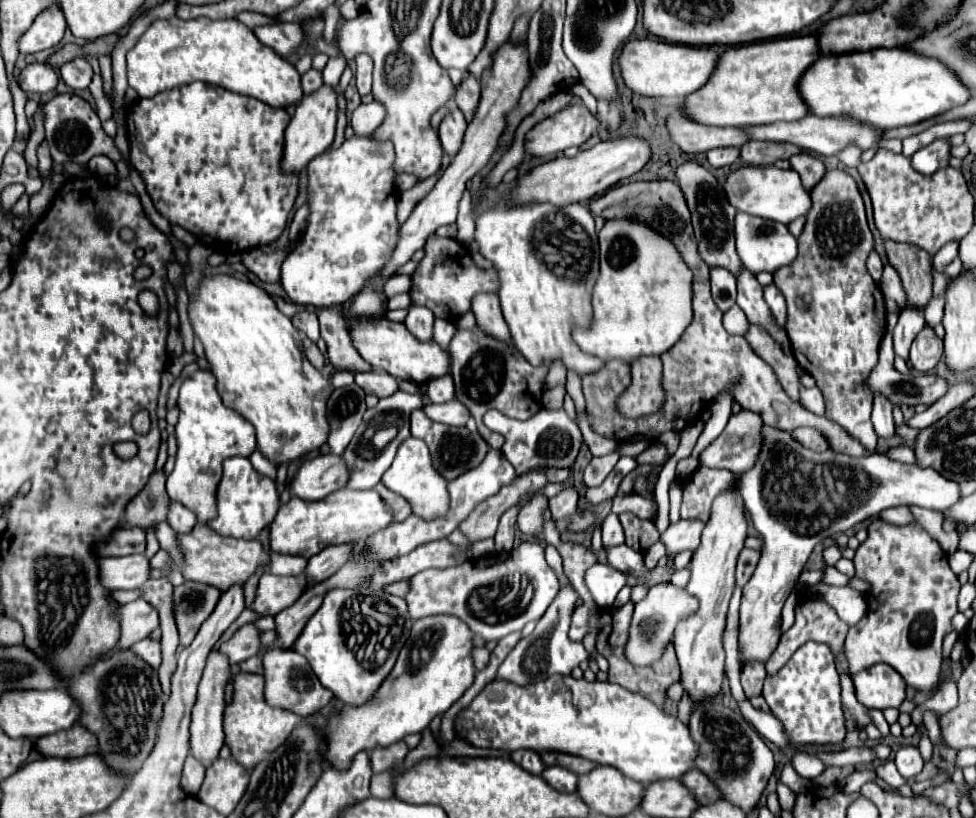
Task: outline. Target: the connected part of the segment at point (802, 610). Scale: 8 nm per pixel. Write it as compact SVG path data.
M798 601L796 605L796 621L794 625L782 635L780 639L780 645L776 647L774 655L770 657L770 663L766 663L766 673L772 675L772 673L778 673L782 667L784 667L784 661L788 661L788 657L804 645L804 641L816 641L816 643L826 643L830 645L830 651L834 655L838 655L842 651L842 645L844 645L844 639L846 639L846 633L848 633L848 625L834 613L834 609L830 609L830 605L822 605L822 601Z

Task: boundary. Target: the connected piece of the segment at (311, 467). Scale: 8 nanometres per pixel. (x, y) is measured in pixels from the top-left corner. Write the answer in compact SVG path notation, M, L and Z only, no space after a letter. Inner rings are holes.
M320 455L308 459L296 473L292 481L292 491L304 501L318 501L326 495L346 487L346 465L342 465L340 457Z

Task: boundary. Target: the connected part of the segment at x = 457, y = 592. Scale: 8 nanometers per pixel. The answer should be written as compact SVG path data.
M526 541L520 547L494 557L468 559L450 569L428 569L408 579L408 613L412 619L424 615L450 613L460 617L476 635L486 641L520 631L528 621L538 621L558 595L558 577L544 559L544 545Z

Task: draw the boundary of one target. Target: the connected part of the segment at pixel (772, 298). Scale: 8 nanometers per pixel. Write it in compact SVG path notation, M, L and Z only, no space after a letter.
M772 283L766 285L766 287L764 287L764 299L766 299L766 303L770 305L772 317L776 319L776 323L778 323L780 327L784 327L784 323L786 323L786 301L784 301L780 289L778 289L776 285L772 285Z

